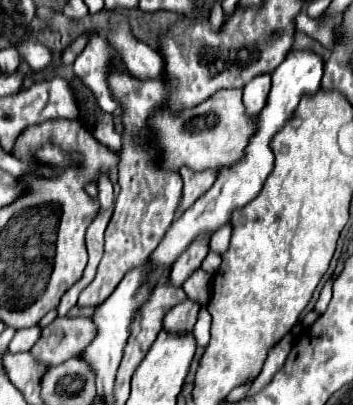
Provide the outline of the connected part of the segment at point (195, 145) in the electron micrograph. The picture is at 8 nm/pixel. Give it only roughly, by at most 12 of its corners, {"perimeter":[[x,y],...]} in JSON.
{"perimeter":[[242,90],[154,114],[168,166],[232,168],[258,130]]}

